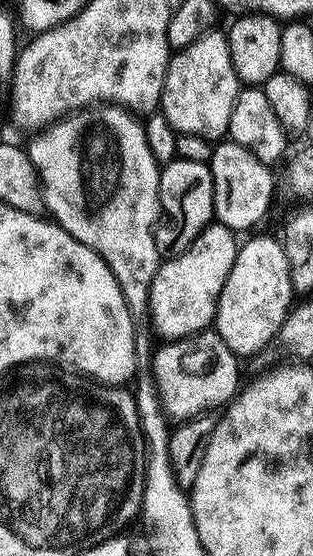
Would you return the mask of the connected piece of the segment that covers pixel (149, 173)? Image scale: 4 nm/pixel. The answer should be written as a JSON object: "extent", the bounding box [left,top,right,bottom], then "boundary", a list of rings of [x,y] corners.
{"extent":[28,105,160,297],"boundary":[[[115,105],[112,109],[112,121],[102,121],[102,127],[96,125],[96,131],[90,131],[90,153],[80,153],[78,155],[78,141],[76,141],[76,151],[72,149],[72,143],[76,139],[74,131],[80,131],[80,121],[72,121],[70,123],[70,116],[76,117],[76,109],[62,115],[61,118],[55,119],[49,125],[41,128],[31,139],[30,147],[28,146],[28,156],[31,166],[36,172],[37,182],[40,184],[40,199],[50,212],[49,218],[56,222],[67,231],[72,237],[76,237],[76,241],[80,241],[84,245],[88,245],[97,255],[106,262],[108,269],[112,269],[112,273],[116,277],[116,281],[120,285],[120,289],[127,297],[133,297],[141,293],[149,292],[150,283],[154,279],[155,272],[158,271],[158,264],[160,262],[160,252],[156,249],[156,241],[154,240],[154,229],[158,222],[160,208],[158,205],[158,176],[160,174],[160,163],[154,160],[154,151],[150,148],[150,143],[146,140],[146,131],[137,123],[135,116],[131,114],[127,108],[121,105]]]}

